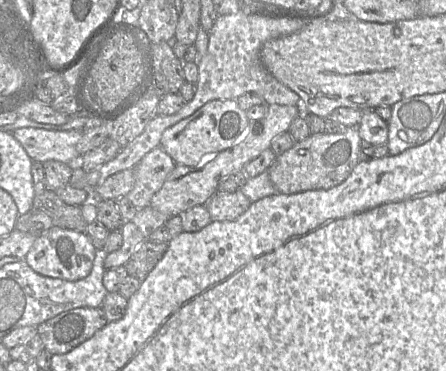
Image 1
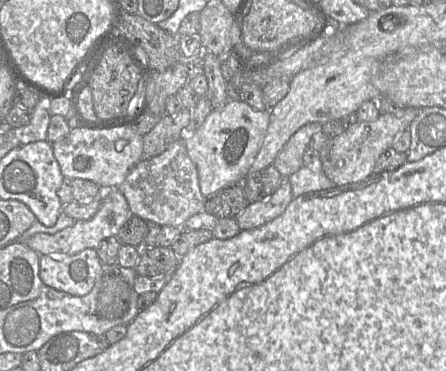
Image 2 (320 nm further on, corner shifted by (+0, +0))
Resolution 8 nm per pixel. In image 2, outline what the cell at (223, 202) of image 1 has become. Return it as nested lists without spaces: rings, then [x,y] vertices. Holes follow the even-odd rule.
[[[284,179],[277,191],[268,199],[249,203],[236,217],[241,230],[258,228],[285,212],[293,196],[288,179]]]

